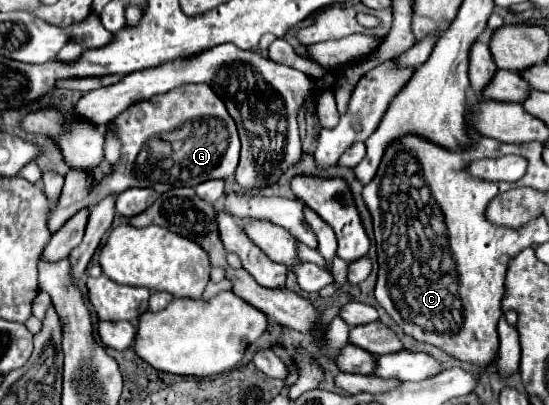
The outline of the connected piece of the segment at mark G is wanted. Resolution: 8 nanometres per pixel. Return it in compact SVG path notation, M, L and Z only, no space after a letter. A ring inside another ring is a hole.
M190 84L188 88L178 88L160 96L154 96L152 100L142 100L126 108L120 116L116 116L116 130L122 140L122 158L120 164L110 172L110 176L98 184L90 176L84 176L84 172L68 172L66 184L62 188L62 194L56 204L50 206L48 214L48 230L54 234L70 216L74 216L80 208L96 204L100 198L106 198L108 194L124 192L126 188L154 188L156 192L168 192L168 188L180 188L180 186L198 186L212 178L228 178L234 174L238 166L238 154L240 154L240 140L234 120L230 118L224 102L208 88L206 84Z

